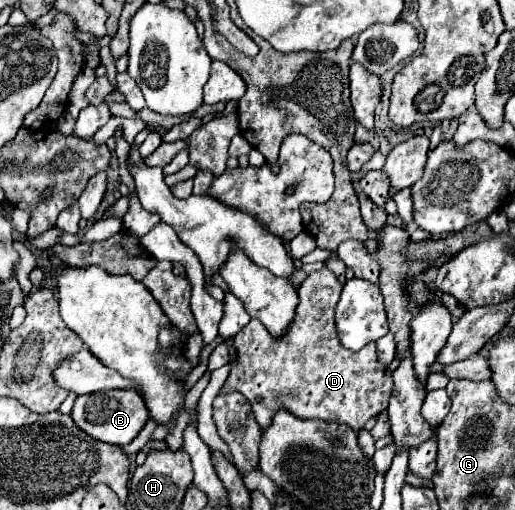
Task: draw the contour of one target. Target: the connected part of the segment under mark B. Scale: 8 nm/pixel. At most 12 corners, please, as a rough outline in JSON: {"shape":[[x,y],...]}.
{"shape":[[134,389],[80,395],[72,419],[124,447],[146,425]]}

